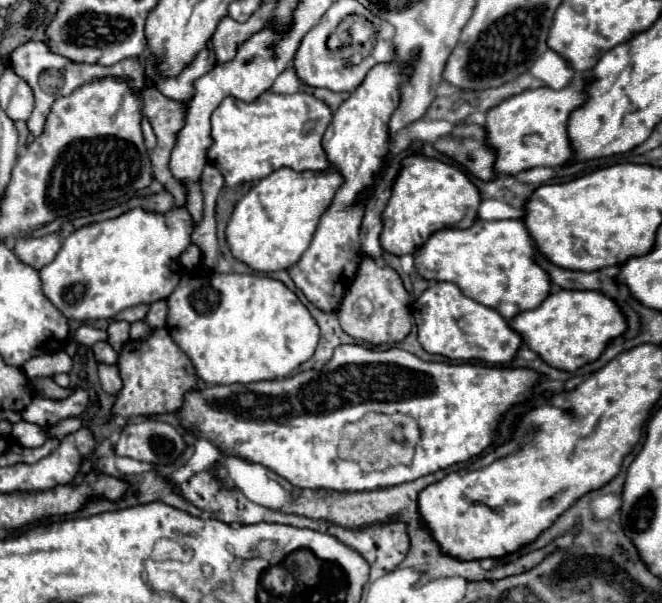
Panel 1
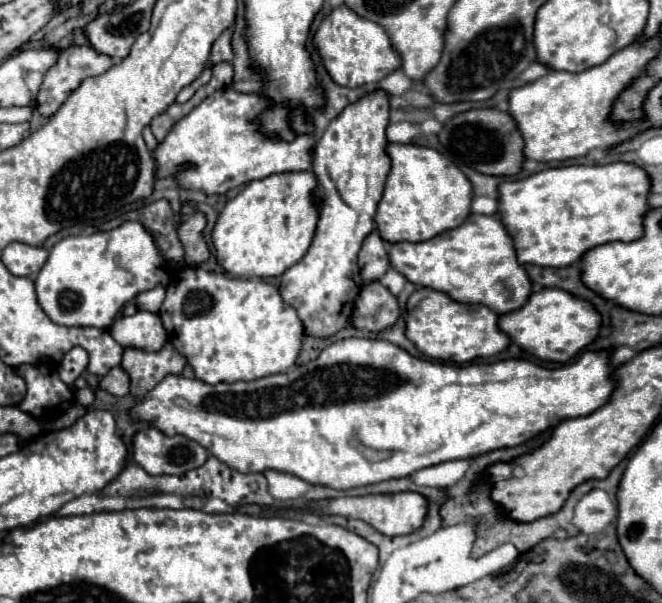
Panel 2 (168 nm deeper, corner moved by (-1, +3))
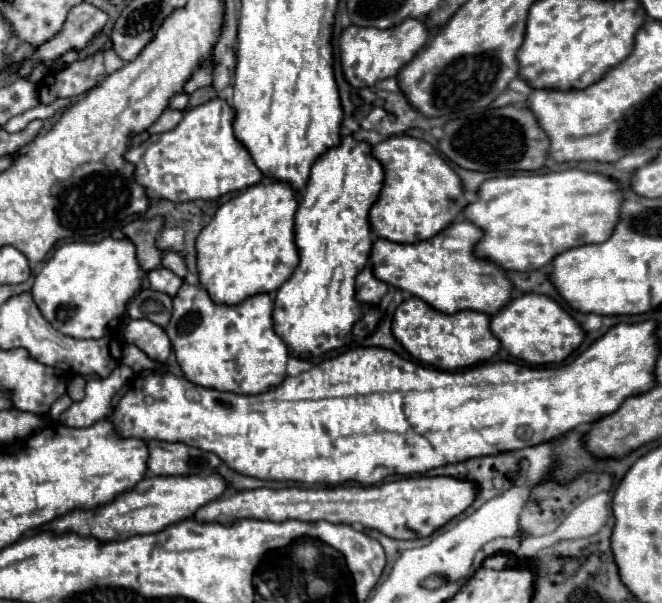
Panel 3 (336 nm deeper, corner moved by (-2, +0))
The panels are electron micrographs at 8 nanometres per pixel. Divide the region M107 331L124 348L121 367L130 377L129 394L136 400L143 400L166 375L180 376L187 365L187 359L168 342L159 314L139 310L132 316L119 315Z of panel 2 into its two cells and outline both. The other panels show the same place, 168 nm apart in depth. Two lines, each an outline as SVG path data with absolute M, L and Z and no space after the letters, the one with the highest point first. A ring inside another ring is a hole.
M139 310L132 316L119 315L107 329L123 348L158 351L168 342L159 314Z
M170 342L158 351L124 348L121 367L130 377L129 394L143 400L166 375L180 376L187 359Z

